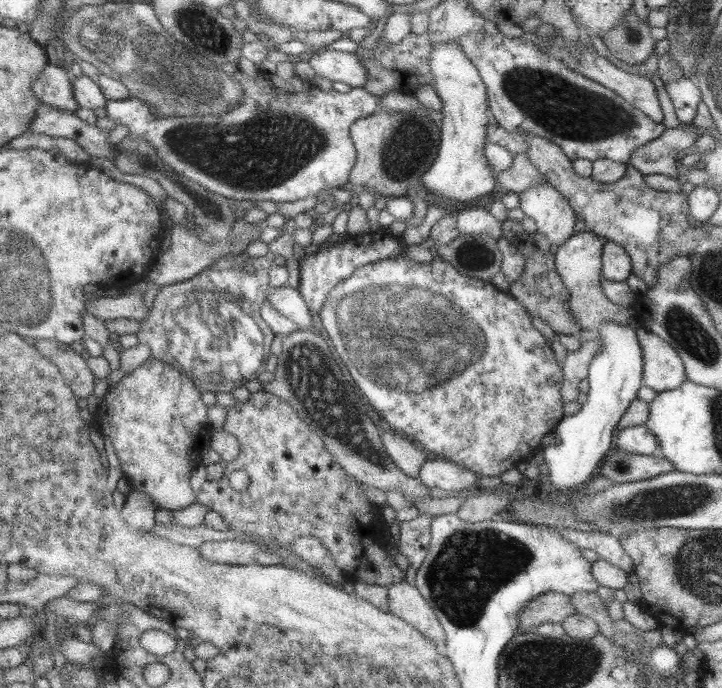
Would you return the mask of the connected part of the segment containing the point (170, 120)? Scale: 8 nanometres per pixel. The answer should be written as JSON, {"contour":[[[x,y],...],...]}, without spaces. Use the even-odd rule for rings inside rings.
{"contour":[[[235,71],[232,74],[233,80],[238,82],[243,92],[243,97],[237,105],[233,105],[229,111],[221,113],[221,115],[191,115],[191,116],[175,116],[175,117],[157,117],[151,113],[151,107],[137,98],[129,97],[123,100],[106,100],[105,117],[113,120],[115,126],[123,124],[127,126],[127,135],[133,139],[143,139],[149,141],[149,144],[156,150],[159,159],[170,168],[171,172],[175,172],[178,176],[185,177],[195,184],[199,184],[205,191],[213,192],[227,199],[235,200],[270,200],[275,202],[293,202],[299,199],[305,199],[309,195],[316,196],[321,190],[329,190],[333,188],[343,187],[348,182],[350,171],[353,169],[354,161],[357,159],[357,152],[353,145],[353,140],[349,139],[349,128],[354,120],[359,120],[365,116],[373,114],[377,111],[378,96],[365,91],[363,87],[351,87],[347,93],[337,92],[334,89],[329,91],[320,90],[311,80],[301,79],[300,77],[291,77],[283,80],[279,76],[261,71],[255,79],[250,78],[241,71]]]}

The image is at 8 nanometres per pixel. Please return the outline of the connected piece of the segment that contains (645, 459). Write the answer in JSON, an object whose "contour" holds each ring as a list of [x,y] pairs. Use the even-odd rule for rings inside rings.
{"contour":[[[616,451],[603,456],[596,467],[596,474],[609,478],[611,482],[623,483],[647,480],[671,470],[673,465],[662,456]]]}

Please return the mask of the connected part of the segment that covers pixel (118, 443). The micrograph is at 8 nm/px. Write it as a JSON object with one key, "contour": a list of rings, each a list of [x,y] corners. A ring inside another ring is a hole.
{"contour":[[[150,356],[139,367],[121,375],[115,386],[109,386],[93,413],[98,432],[111,441],[111,448],[121,462],[122,474],[131,484],[132,490],[145,492],[159,509],[179,510],[196,501],[189,476],[200,464],[201,452],[210,448],[212,431],[207,418],[208,406],[201,401],[200,393],[190,376]]]}

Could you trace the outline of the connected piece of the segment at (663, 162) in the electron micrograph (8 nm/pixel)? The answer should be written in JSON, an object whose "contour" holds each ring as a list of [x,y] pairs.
{"contour":[[[682,126],[665,128],[657,138],[635,149],[627,164],[643,175],[663,174],[676,178],[677,154],[693,146],[695,139],[697,136],[683,130]]]}

